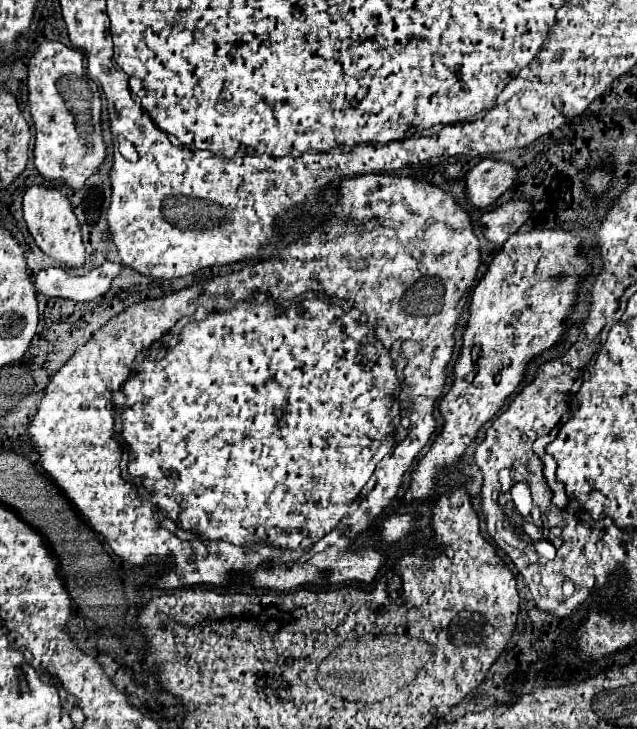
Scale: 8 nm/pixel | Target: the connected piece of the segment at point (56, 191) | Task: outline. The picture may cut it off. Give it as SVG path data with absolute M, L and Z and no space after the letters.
M31 185L23 195L23 215L29 233L33 235L35 243L43 253L47 253L49 257L53 257L63 265L81 265L85 261L85 247L81 241L77 217L71 209L69 199L61 193L59 187Z

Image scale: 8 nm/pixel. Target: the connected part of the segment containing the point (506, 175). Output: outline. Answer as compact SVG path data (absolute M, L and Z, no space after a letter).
M483 159L465 177L467 199L471 205L483 209L513 187L517 169L511 163L497 159Z

